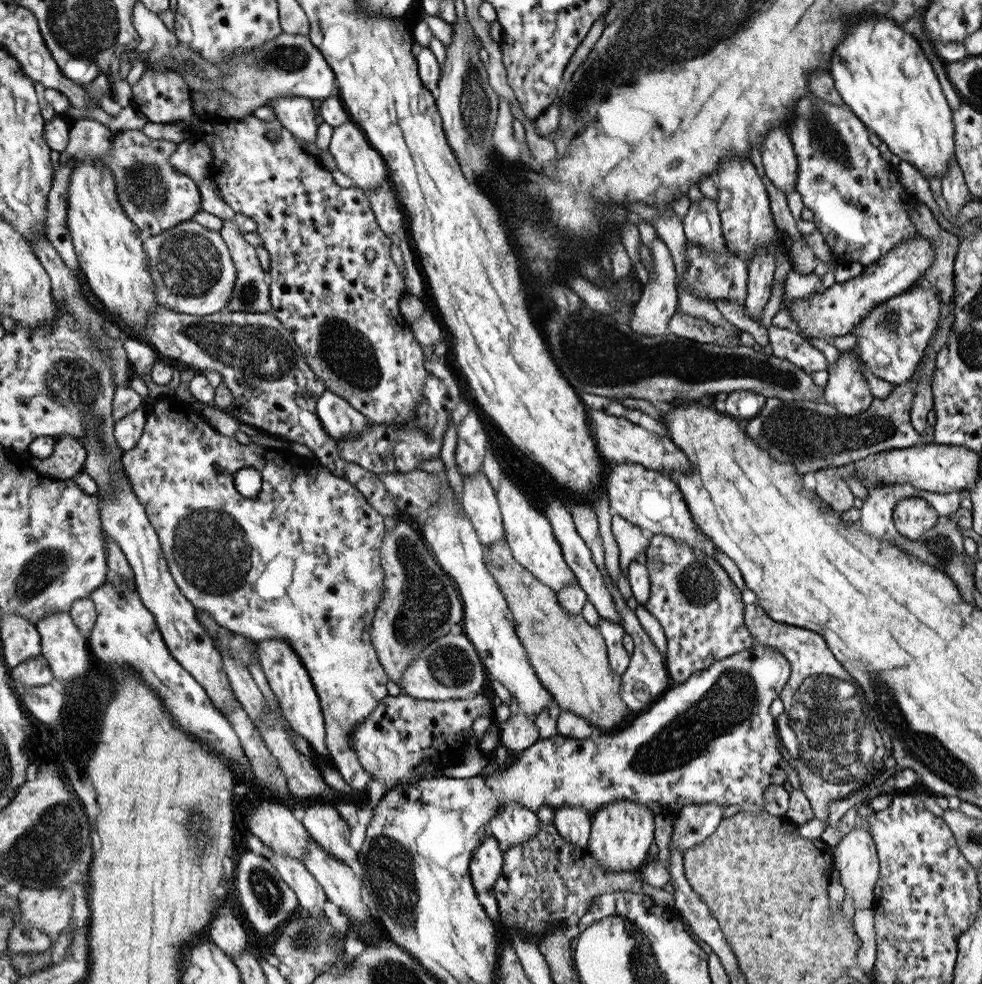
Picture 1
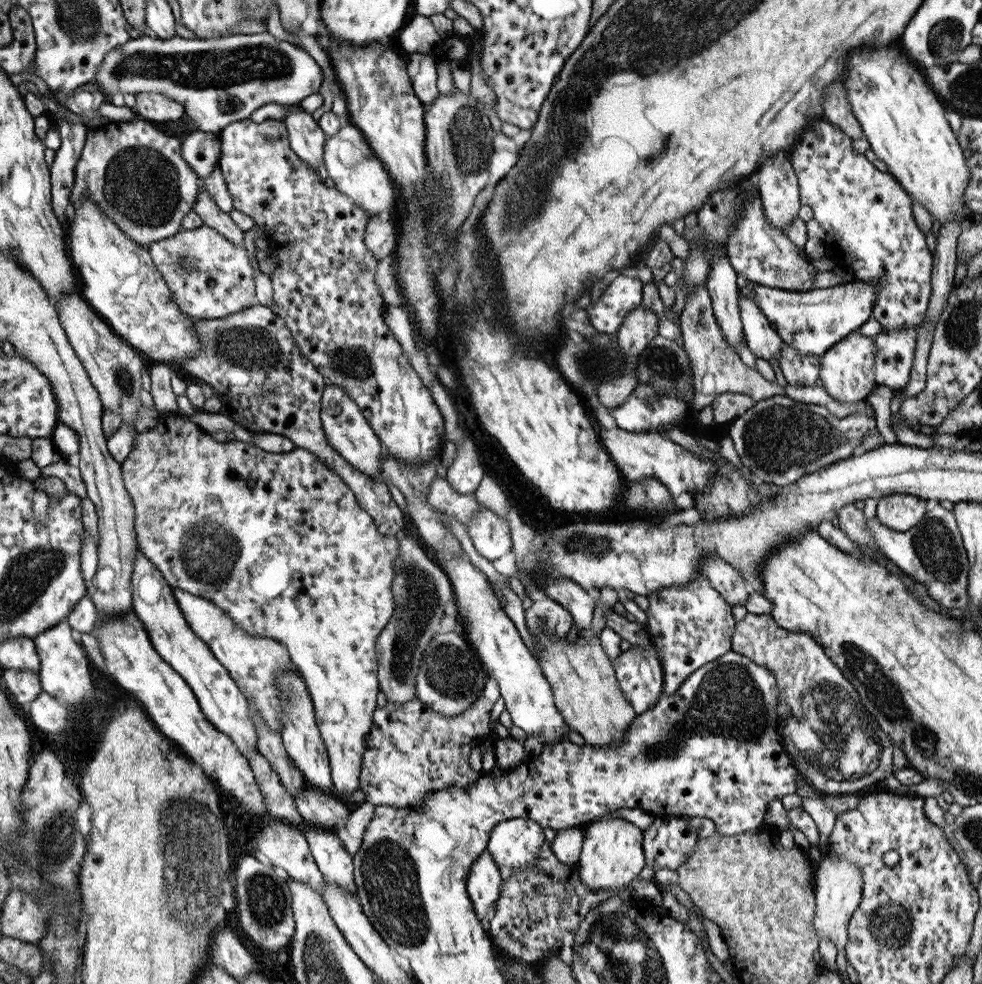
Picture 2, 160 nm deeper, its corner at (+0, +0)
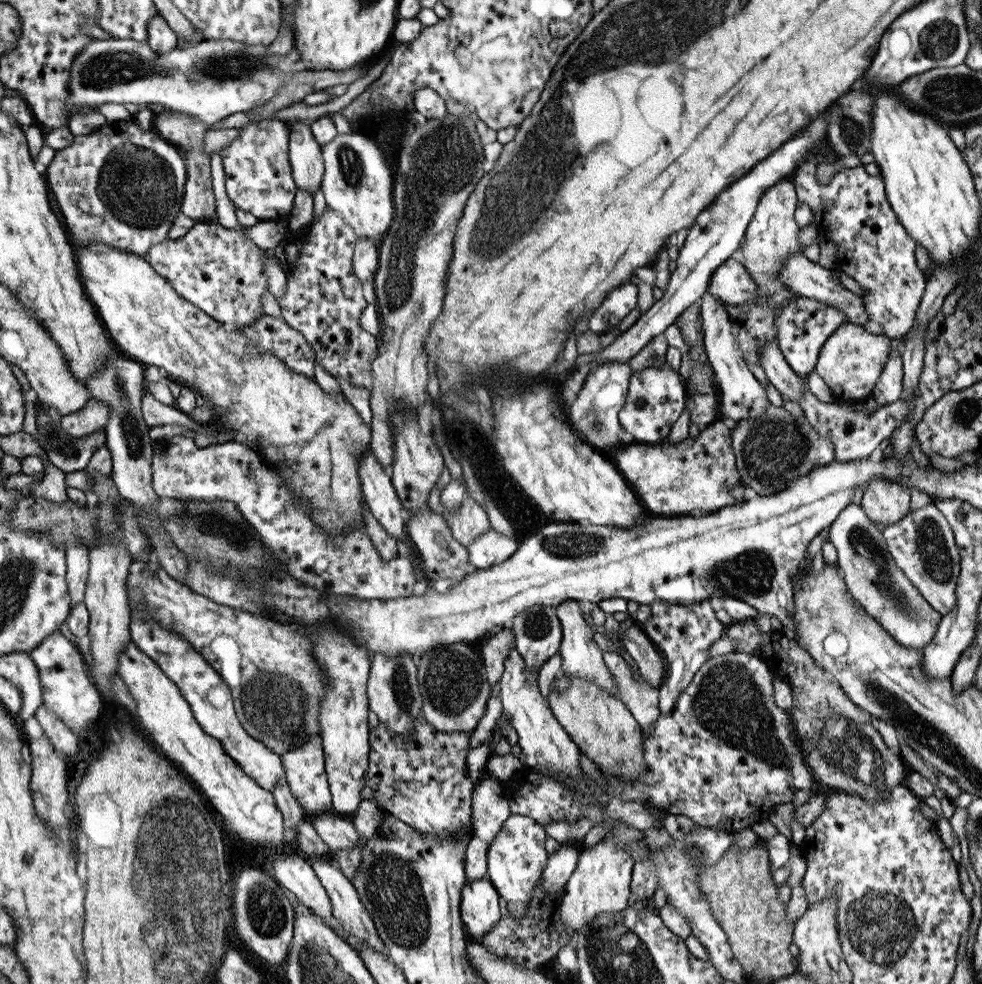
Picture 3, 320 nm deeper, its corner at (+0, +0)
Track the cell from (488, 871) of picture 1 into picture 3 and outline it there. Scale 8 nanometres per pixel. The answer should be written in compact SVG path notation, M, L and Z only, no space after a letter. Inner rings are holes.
M486 876L464 886L462 919L472 940L482 940L500 921L502 908L498 894L498 888Z

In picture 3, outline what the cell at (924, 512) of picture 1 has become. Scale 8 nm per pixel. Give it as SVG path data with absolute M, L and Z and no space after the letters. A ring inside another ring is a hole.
M870 480L861 507L873 523L888 526L911 512L909 488L886 480Z

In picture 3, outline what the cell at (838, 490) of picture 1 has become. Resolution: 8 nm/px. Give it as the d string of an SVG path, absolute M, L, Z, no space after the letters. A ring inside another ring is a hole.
M854 503L841 510L829 527L829 542L837 550L837 566L851 595L902 646L925 648L930 644L942 614L926 602L895 563L888 549L886 534L881 533L865 510Z

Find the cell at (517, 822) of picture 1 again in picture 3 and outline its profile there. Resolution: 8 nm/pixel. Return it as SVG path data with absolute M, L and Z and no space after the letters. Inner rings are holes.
M512 814L494 836L487 855L486 878L504 895L505 910L509 912L509 916L522 918L529 911L535 887L547 867L549 855L545 850L546 840L546 831L542 825L528 816Z

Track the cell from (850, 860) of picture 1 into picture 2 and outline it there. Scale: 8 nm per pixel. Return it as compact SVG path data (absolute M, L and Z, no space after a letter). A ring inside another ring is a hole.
M836 852L821 854L821 862L815 872L816 878L816 906L813 927L817 938L829 938L836 947L838 958L844 960L844 946L847 945L847 926L850 917L862 902L862 871L856 865L840 859Z

